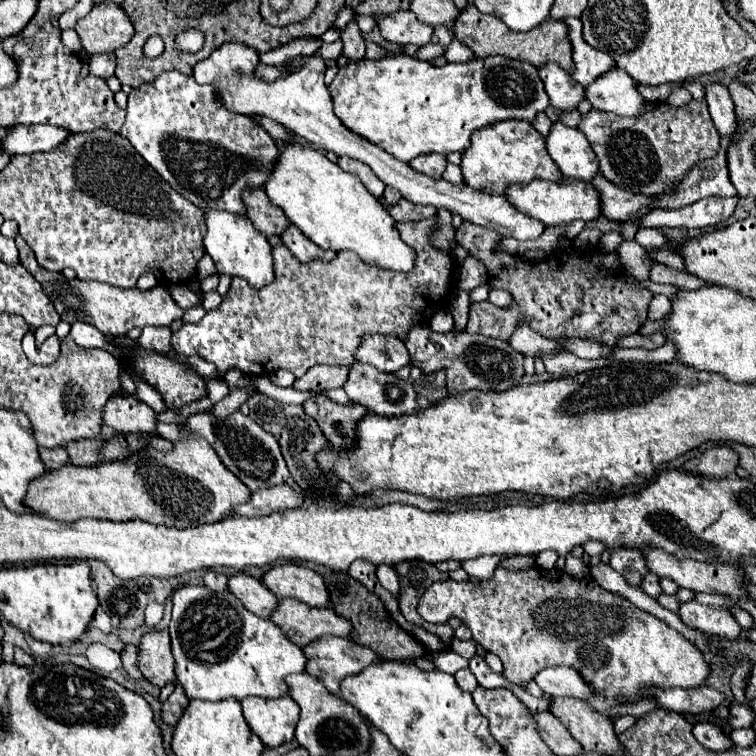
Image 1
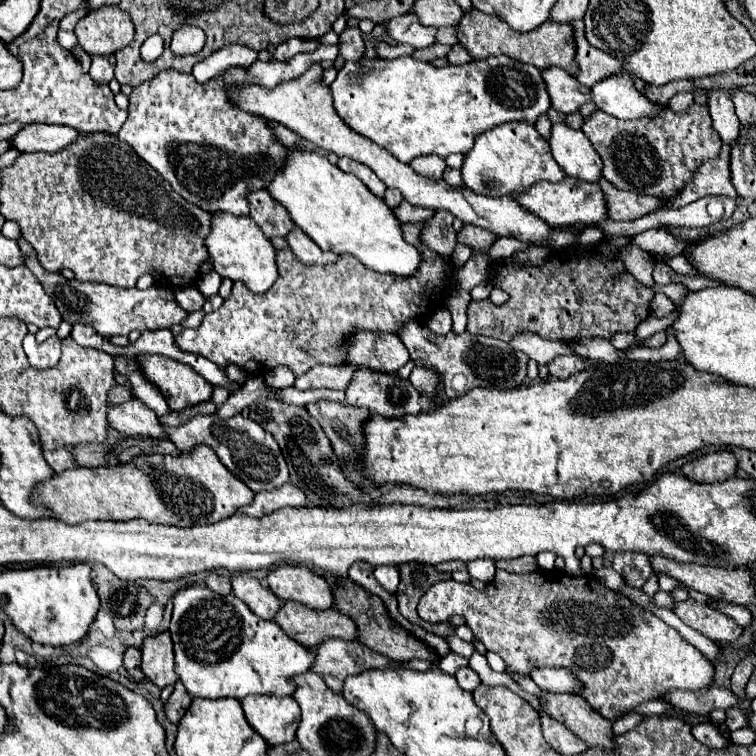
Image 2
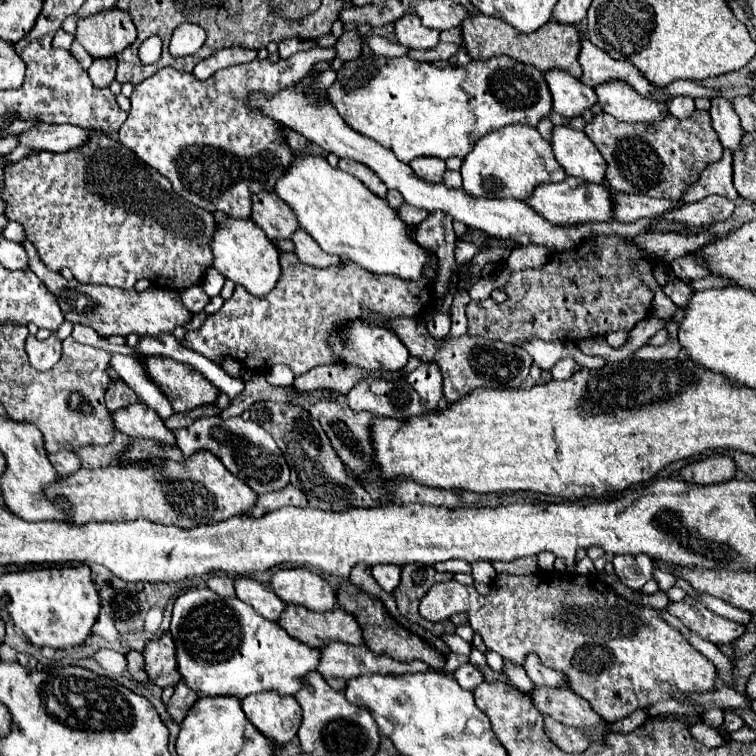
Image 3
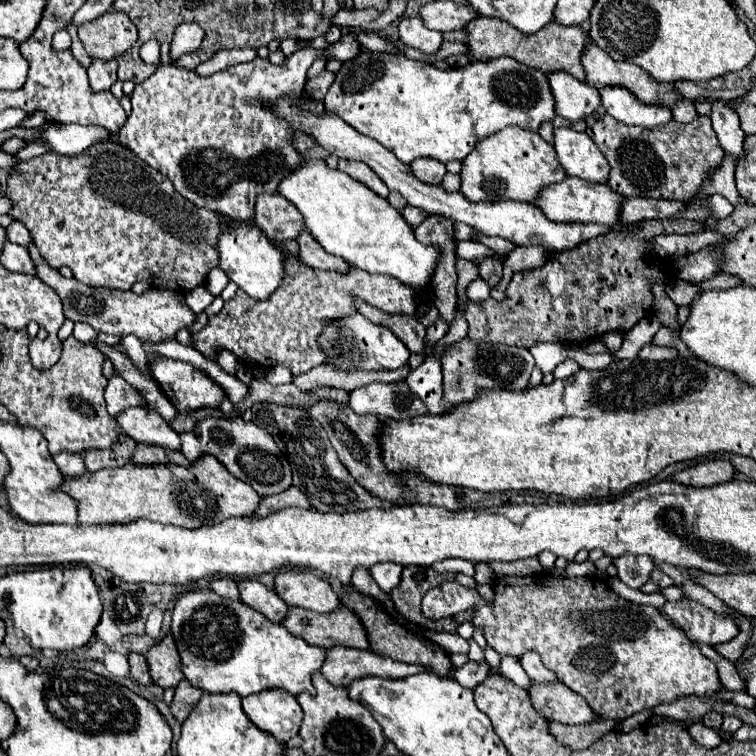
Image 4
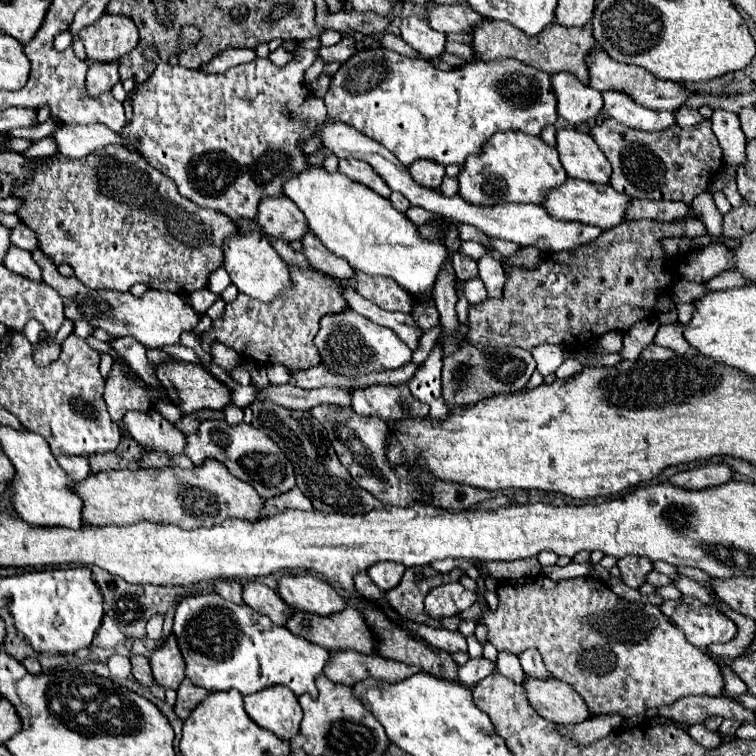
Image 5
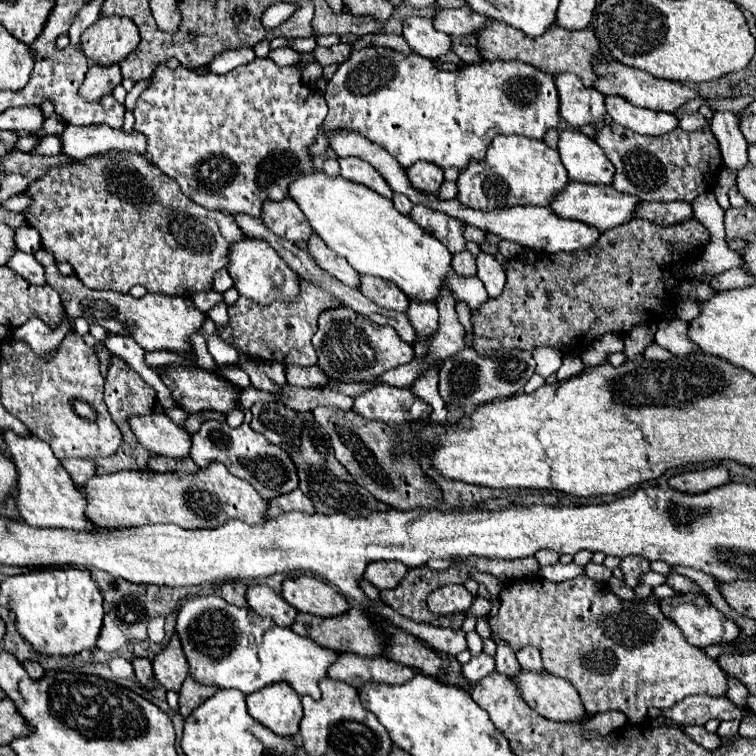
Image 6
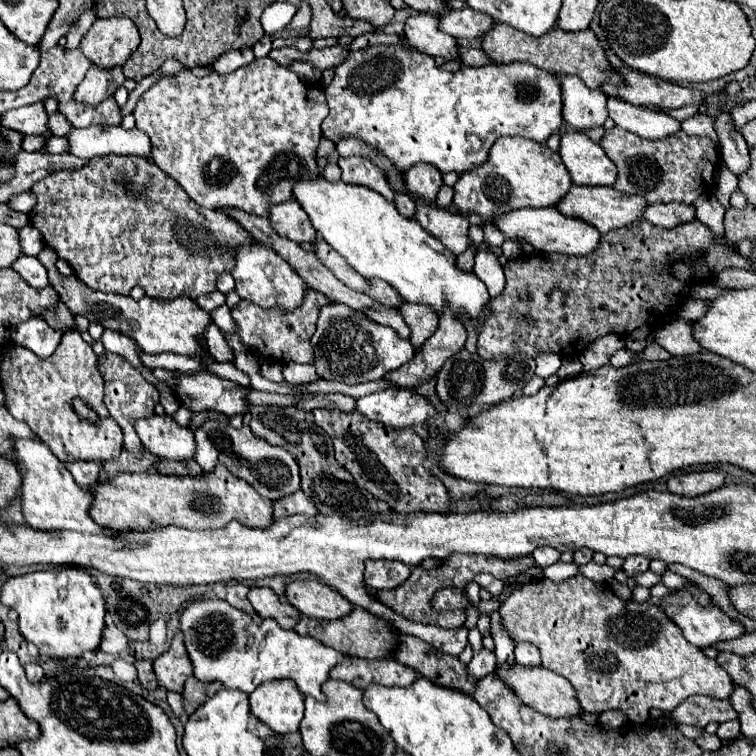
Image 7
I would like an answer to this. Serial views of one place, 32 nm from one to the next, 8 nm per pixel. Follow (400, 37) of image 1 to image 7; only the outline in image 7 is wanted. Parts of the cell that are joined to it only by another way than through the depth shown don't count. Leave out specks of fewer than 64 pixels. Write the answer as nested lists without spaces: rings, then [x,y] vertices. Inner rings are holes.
[[[416,14],[406,20],[404,34],[408,38],[408,44],[416,50],[424,50],[428,56],[442,56],[446,60],[456,58],[460,60],[460,46],[456,38],[440,32],[440,20],[438,16],[430,14]]]

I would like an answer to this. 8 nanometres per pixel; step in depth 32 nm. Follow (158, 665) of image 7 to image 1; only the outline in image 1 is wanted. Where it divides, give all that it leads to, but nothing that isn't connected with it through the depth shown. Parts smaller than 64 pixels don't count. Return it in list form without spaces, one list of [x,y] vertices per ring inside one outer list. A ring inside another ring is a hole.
[[[168,630],[144,634],[138,650],[138,668],[146,680],[156,684],[158,688],[164,688],[166,684],[176,680]]]

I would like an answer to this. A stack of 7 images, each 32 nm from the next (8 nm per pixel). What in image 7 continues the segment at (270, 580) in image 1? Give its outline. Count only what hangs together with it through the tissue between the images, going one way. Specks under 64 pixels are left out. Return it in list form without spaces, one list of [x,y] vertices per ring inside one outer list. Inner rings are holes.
[[[290,582],[286,586],[286,598],[300,614],[316,620],[336,620],[352,612],[352,602],[322,582]]]

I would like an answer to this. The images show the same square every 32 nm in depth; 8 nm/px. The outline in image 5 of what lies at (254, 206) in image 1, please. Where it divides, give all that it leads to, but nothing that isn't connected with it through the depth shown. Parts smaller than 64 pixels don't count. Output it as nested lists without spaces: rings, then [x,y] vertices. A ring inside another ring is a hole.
[[[286,196],[262,198],[258,210],[260,210],[256,218],[258,224],[276,238],[284,238],[292,242],[308,234],[308,222],[304,220],[304,214]]]

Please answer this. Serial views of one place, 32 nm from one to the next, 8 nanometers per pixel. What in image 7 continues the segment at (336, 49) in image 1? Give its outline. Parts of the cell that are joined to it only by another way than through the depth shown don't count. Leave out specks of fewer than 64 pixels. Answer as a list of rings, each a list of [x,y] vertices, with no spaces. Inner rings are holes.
[[[268,56],[266,58],[260,58],[260,60],[254,60],[252,64],[244,66],[244,68],[238,68],[236,72],[230,72],[230,74],[218,74],[218,72],[212,72],[210,76],[204,76],[204,78],[196,78],[192,76],[190,72],[182,72],[178,76],[166,76],[162,78],[158,84],[154,84],[150,90],[146,90],[138,102],[136,102],[136,108],[134,108],[134,118],[136,118],[136,128],[146,132],[152,140],[152,162],[162,170],[166,172],[168,176],[172,176],[182,188],[184,192],[194,200],[198,202],[200,206],[204,208],[220,208],[220,206],[234,206],[234,208],[240,208],[244,212],[250,212],[250,214],[256,214],[256,216],[268,216],[268,208],[272,204],[280,204],[280,202],[288,202],[288,200],[296,200],[292,198],[292,188],[300,182],[300,180],[314,180],[320,176],[320,168],[316,164],[316,150],[318,150],[318,144],[320,144],[320,138],[322,138],[322,132],[320,132],[320,124],[322,120],[328,116],[328,104],[326,104],[326,96],[324,96],[324,90],[314,86],[314,84],[306,84],[302,82],[294,72],[290,72],[286,66],[280,66],[276,64],[274,60],[270,60]]]

